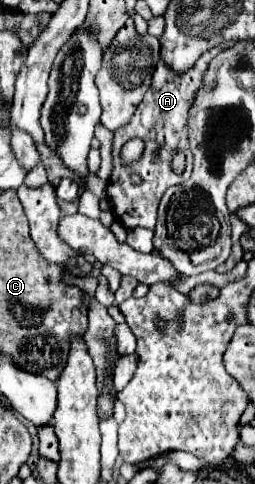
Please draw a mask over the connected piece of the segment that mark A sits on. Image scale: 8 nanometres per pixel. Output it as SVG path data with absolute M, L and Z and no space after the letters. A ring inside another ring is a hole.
M223 42L211 50L207 50L207 54L203 54L195 66L191 70L187 70L185 74L173 74L173 70L159 60L151 86L145 94L145 98L141 100L141 104L137 106L133 118L129 120L129 124L121 126L115 134L113 134L113 172L111 172L111 182L113 186L129 186L131 182L131 174L137 174L141 178L141 184L137 188L107 188L107 198L111 202L111 212L115 216L117 222L121 222L127 230L143 226L149 230L155 230L155 222L157 222L157 206L161 196L165 194L165 190L185 182L191 176L191 168L193 168L193 156L189 154L189 142L187 142L187 116L189 116L189 108L193 104L193 98L197 94L197 88L203 84L203 74L209 66L209 62L221 54L223 50L231 48L235 42ZM131 138L141 138L145 142L145 154L139 162L131 164L129 168L121 166L121 158L119 158L119 150L121 146L131 140ZM175 150L183 150L187 154L187 168L181 176L173 174L171 169L172 155Z

